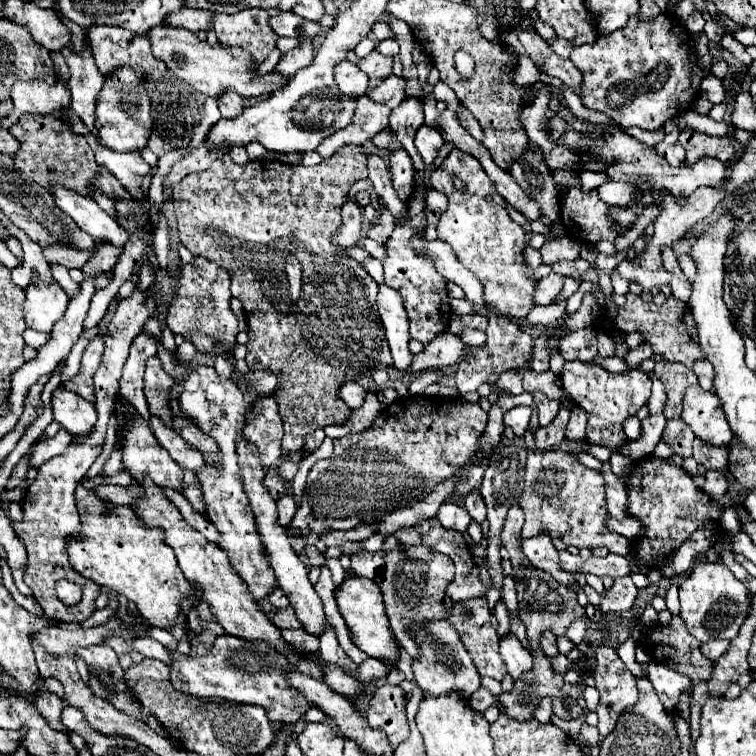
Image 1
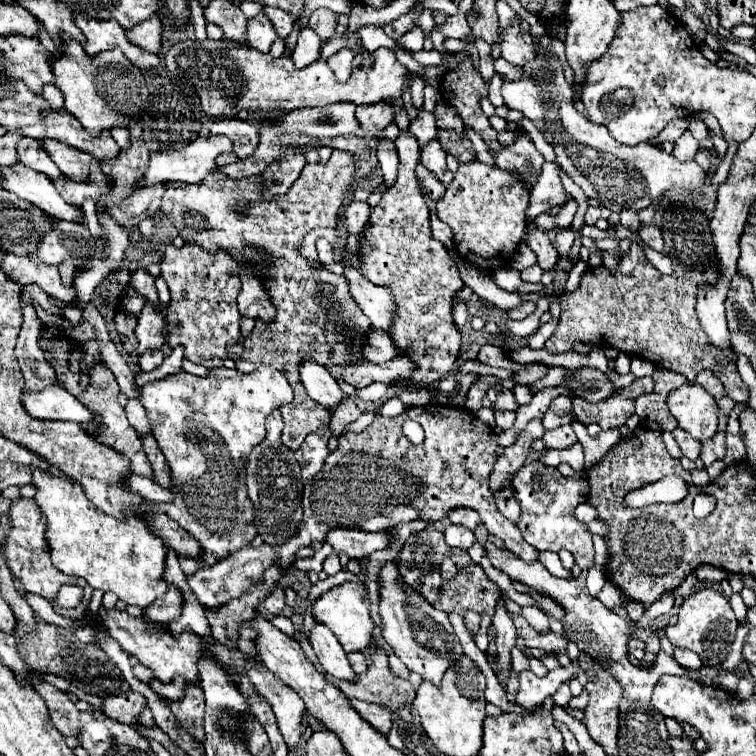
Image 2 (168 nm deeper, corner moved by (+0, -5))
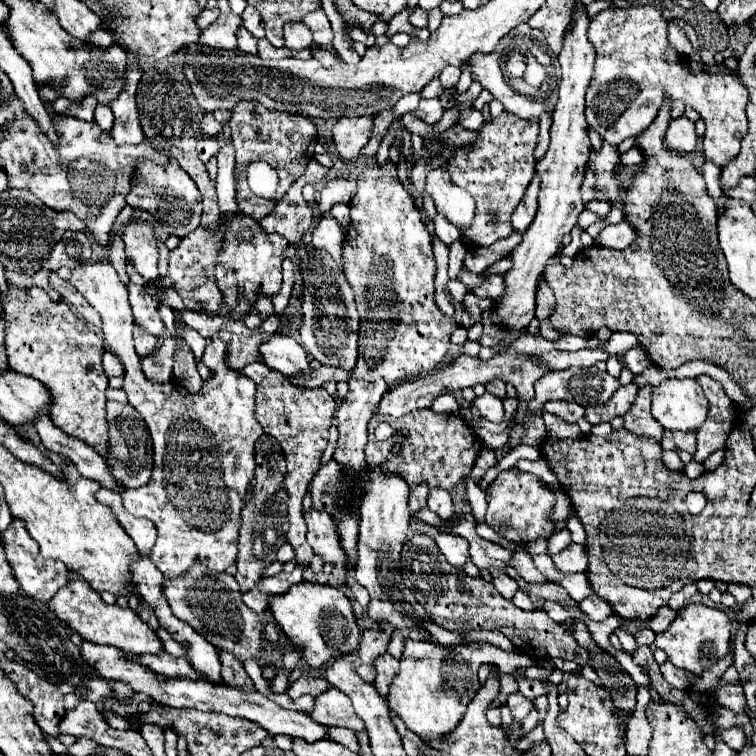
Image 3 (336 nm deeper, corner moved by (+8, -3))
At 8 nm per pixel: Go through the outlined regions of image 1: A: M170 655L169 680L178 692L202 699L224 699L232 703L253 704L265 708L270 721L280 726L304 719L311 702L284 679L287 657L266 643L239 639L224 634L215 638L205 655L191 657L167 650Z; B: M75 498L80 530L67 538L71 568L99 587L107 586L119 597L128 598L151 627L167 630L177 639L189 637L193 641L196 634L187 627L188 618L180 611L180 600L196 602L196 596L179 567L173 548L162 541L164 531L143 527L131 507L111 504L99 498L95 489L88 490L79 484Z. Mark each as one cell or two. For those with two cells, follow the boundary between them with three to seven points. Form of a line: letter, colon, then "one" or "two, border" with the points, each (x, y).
A: one
B: one

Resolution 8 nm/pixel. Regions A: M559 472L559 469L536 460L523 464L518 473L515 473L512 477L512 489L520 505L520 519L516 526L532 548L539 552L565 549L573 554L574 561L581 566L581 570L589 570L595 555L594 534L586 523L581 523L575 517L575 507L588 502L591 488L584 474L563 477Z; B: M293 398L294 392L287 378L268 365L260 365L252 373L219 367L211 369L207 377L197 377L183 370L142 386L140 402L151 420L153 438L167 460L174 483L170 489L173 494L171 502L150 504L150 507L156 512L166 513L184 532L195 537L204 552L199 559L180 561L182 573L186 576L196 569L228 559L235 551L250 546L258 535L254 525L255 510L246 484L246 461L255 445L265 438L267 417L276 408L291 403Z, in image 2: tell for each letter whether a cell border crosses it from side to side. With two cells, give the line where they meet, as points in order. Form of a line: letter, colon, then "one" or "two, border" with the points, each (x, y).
A: one
B: one

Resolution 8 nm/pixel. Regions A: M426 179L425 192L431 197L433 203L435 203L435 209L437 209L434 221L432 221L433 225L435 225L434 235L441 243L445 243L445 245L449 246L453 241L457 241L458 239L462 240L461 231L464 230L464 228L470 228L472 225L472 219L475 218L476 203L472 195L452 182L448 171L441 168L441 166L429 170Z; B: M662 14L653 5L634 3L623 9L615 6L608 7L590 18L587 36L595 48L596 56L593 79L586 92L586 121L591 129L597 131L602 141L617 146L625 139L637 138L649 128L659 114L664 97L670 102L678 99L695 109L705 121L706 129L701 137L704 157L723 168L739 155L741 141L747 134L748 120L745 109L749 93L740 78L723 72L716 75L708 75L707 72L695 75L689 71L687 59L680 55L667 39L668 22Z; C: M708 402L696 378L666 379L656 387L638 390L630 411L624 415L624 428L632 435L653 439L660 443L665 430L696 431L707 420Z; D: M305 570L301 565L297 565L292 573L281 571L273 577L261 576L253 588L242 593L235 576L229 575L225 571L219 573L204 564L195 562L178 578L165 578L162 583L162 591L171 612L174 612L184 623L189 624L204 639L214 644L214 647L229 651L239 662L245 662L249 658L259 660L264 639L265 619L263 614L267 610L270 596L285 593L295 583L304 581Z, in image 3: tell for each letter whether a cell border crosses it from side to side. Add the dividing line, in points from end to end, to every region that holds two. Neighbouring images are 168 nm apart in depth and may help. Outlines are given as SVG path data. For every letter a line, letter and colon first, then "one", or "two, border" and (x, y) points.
A: two, border (437, 213), (442, 214), (460, 231)
B: one
C: two, border (652, 388), (650, 393), (650, 413), (665, 429)
D: two, border (242, 593), (242, 600), (255, 612), (262, 615)

